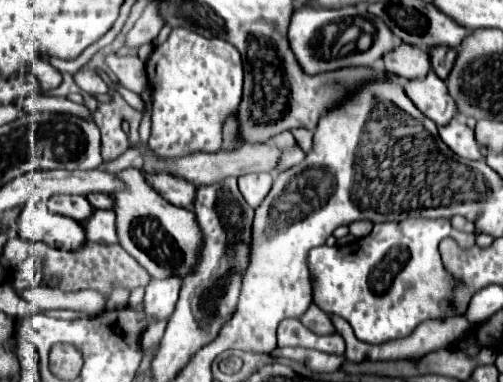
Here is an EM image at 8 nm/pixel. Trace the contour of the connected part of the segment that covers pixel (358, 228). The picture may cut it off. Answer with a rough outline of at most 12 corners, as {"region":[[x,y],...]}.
{"region":[[354,221],[350,233],[366,237],[372,231],[372,221]]}

